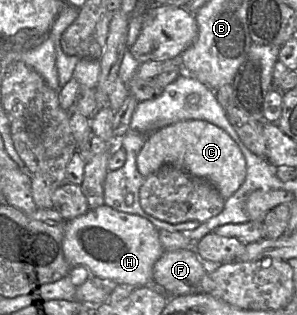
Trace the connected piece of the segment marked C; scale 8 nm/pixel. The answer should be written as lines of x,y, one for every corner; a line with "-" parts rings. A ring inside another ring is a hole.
203,120
179,121
148,134
137,155
137,168
144,177
156,172
165,164
171,164
190,174
204,178
213,184
224,199
231,197
246,178
246,160
236,142
221,128

